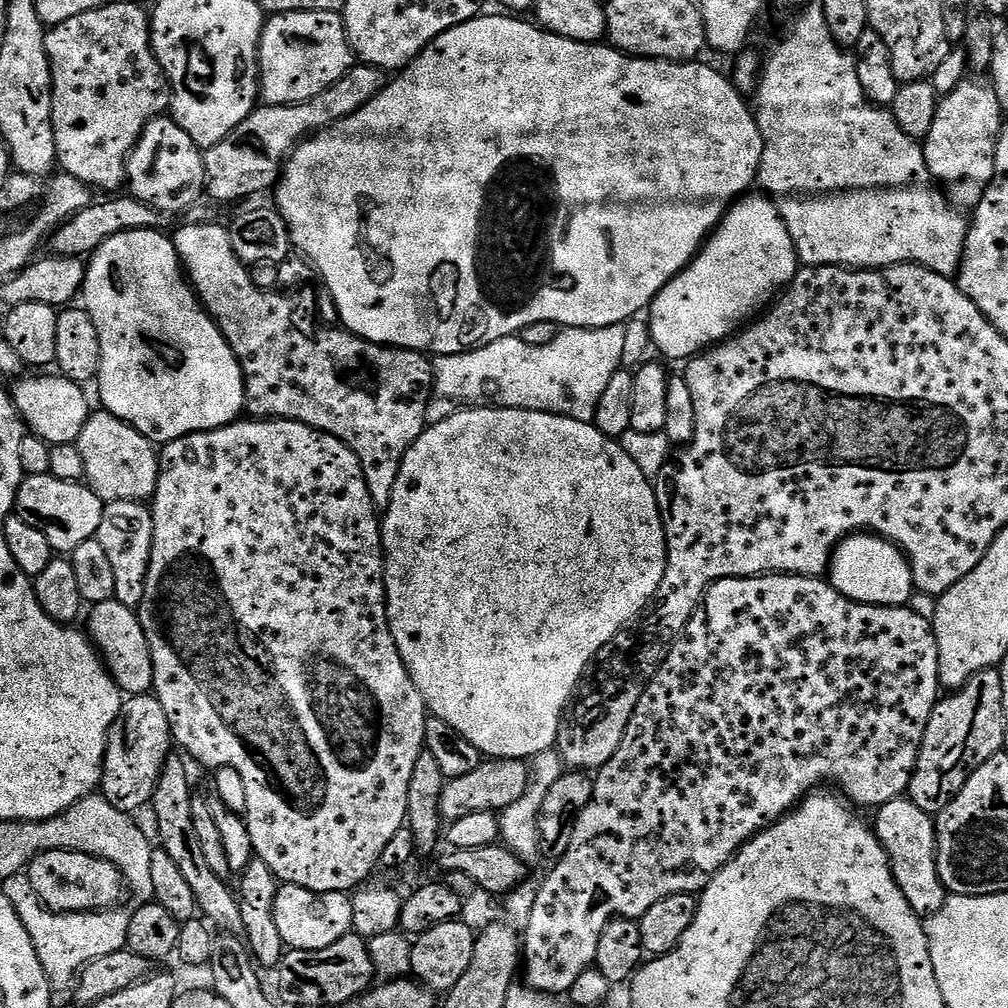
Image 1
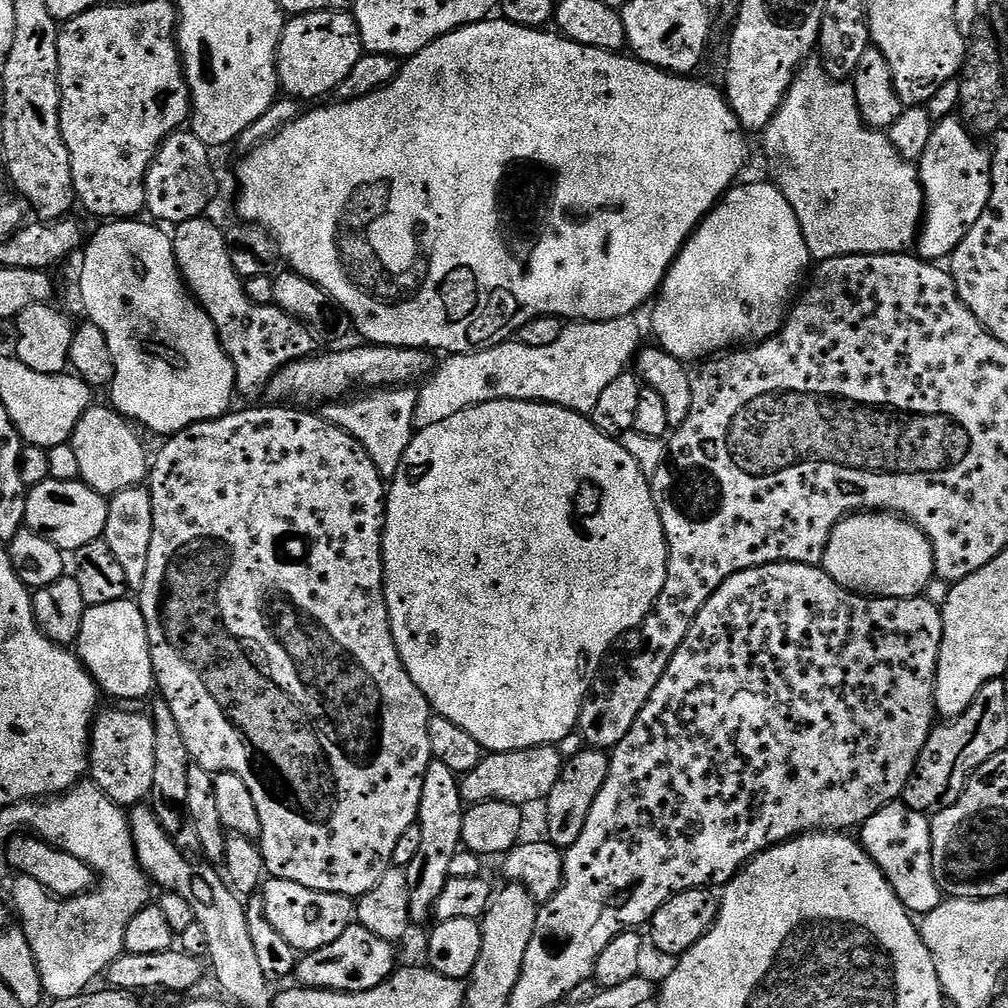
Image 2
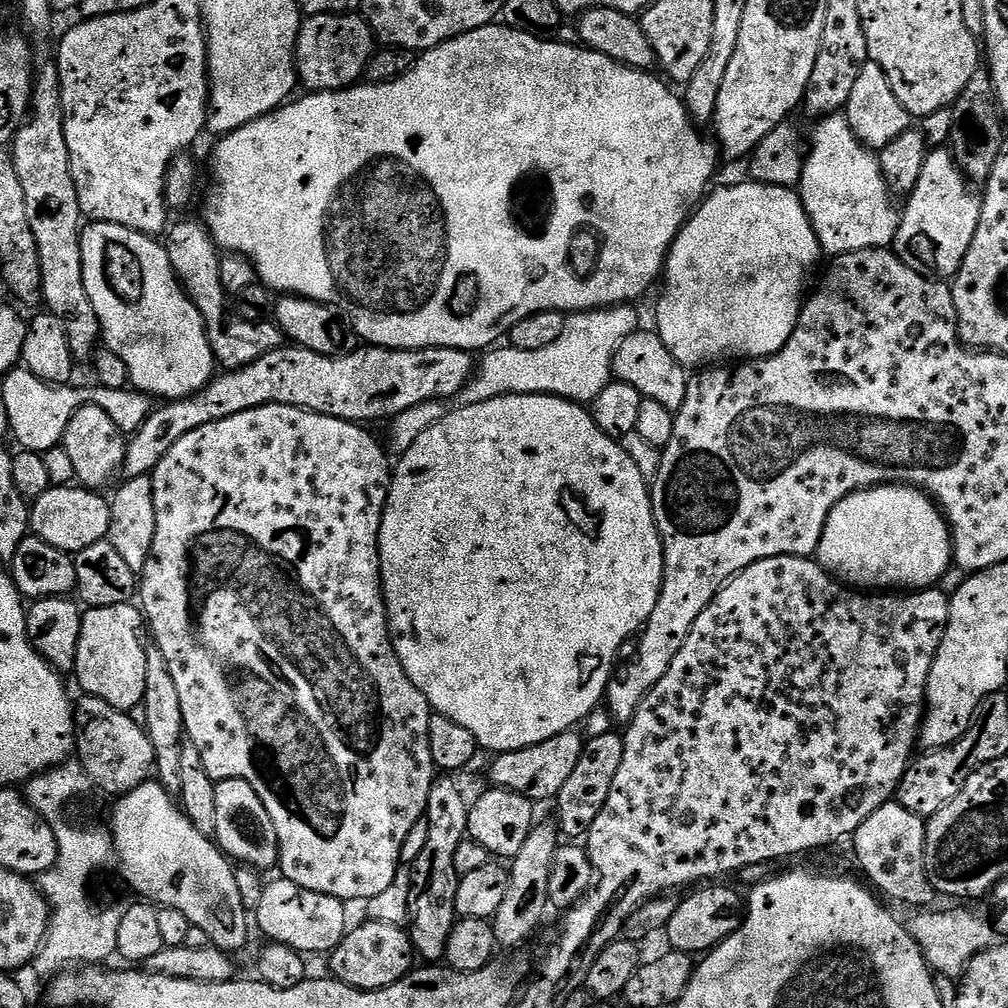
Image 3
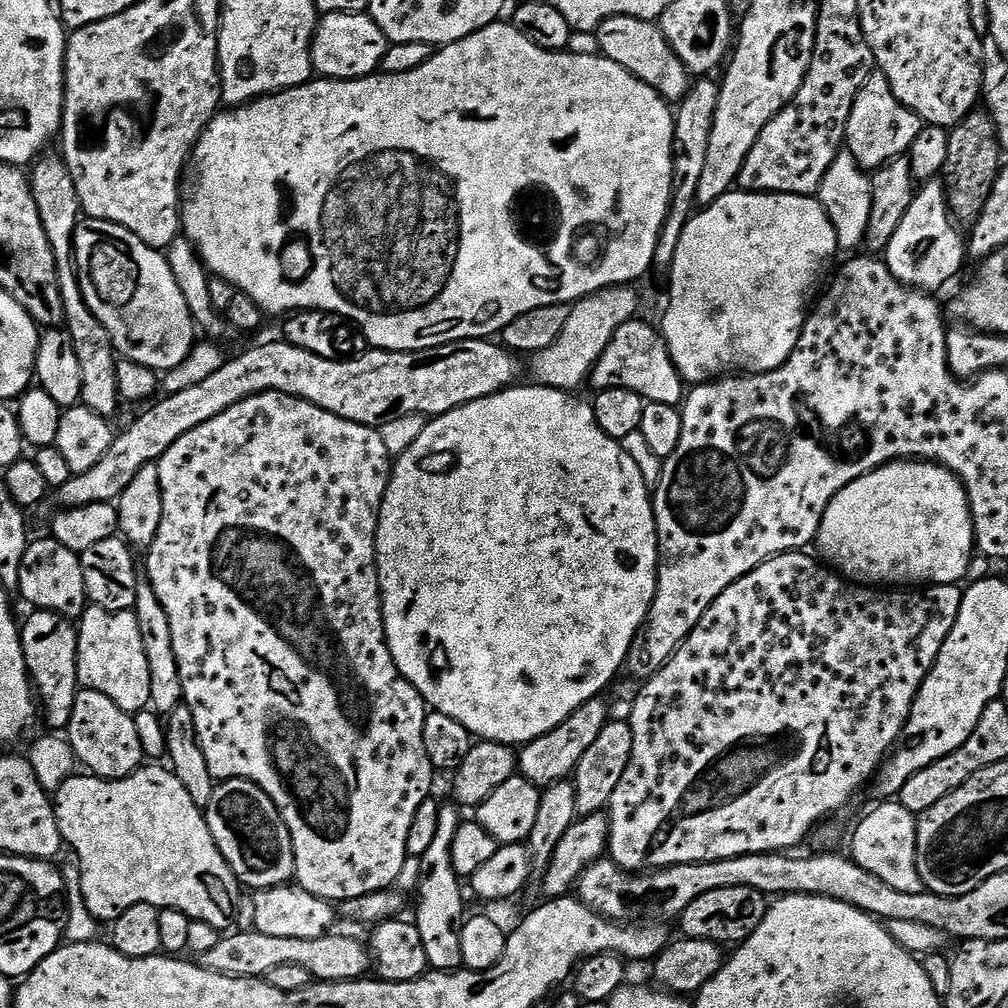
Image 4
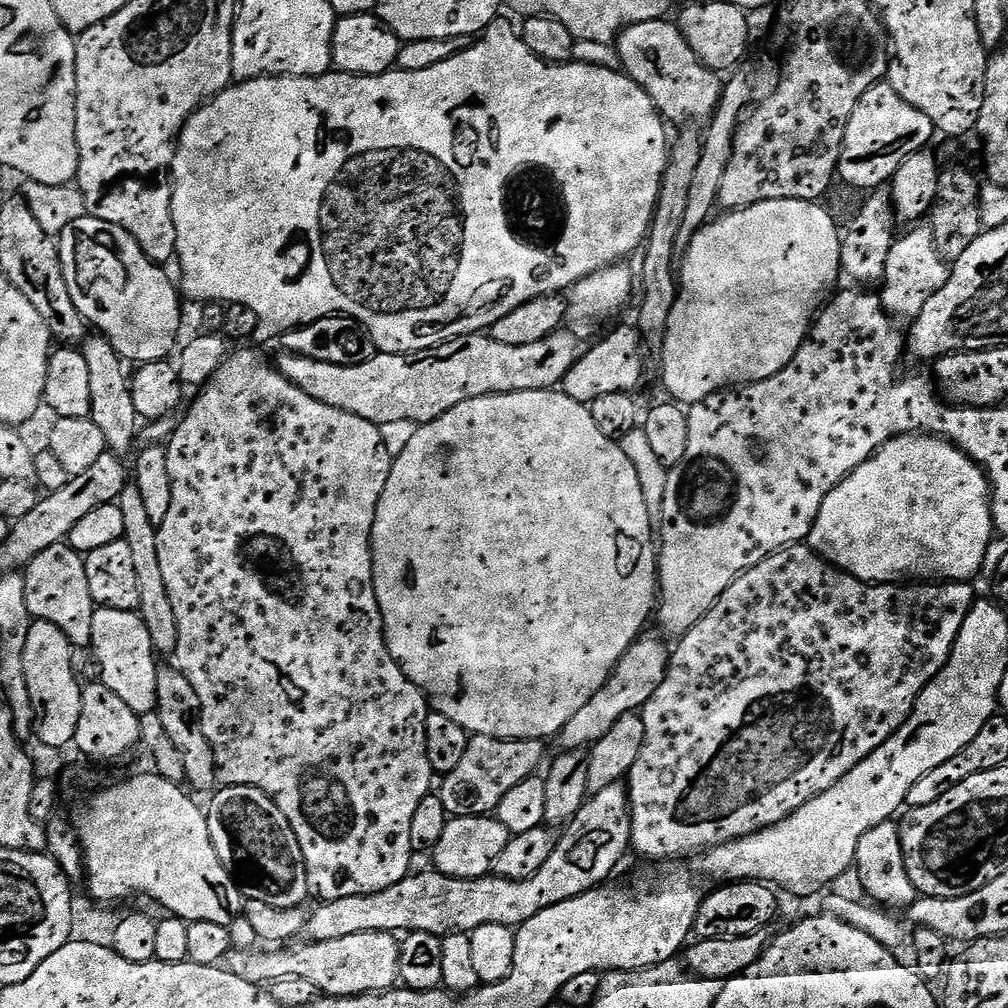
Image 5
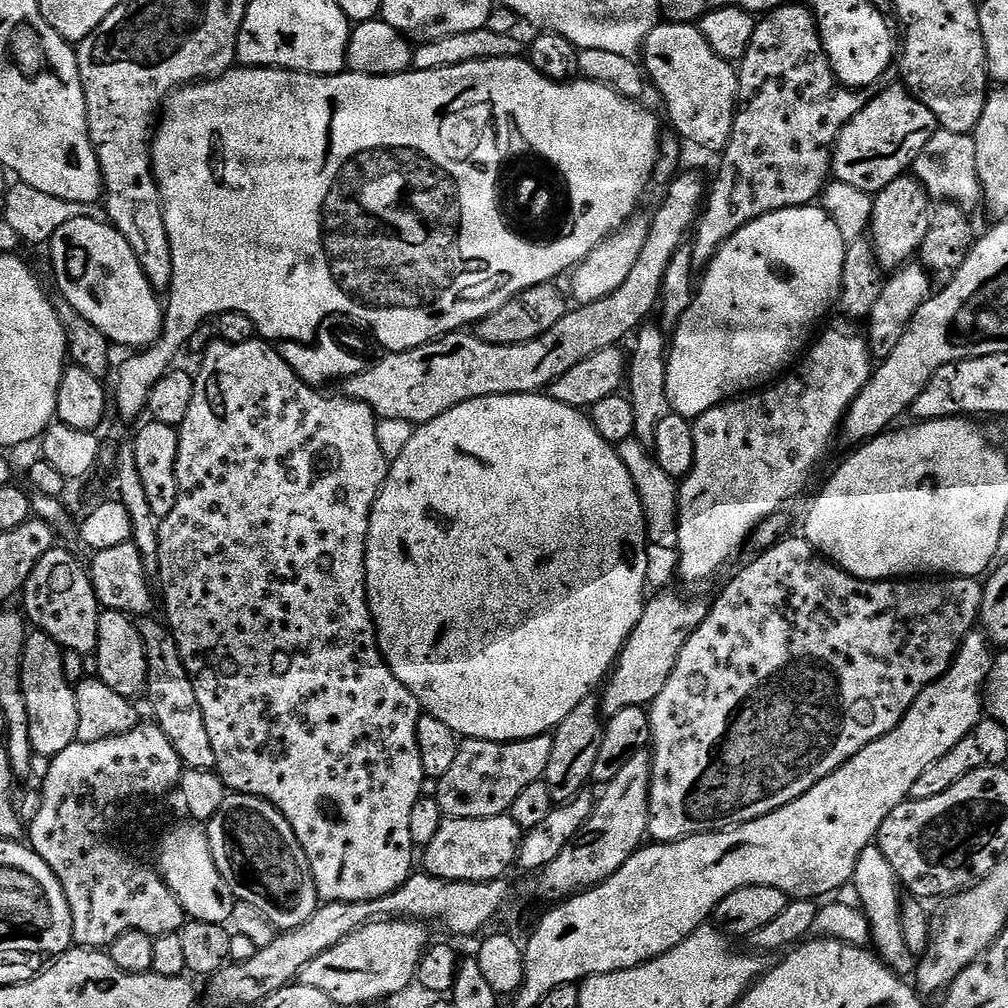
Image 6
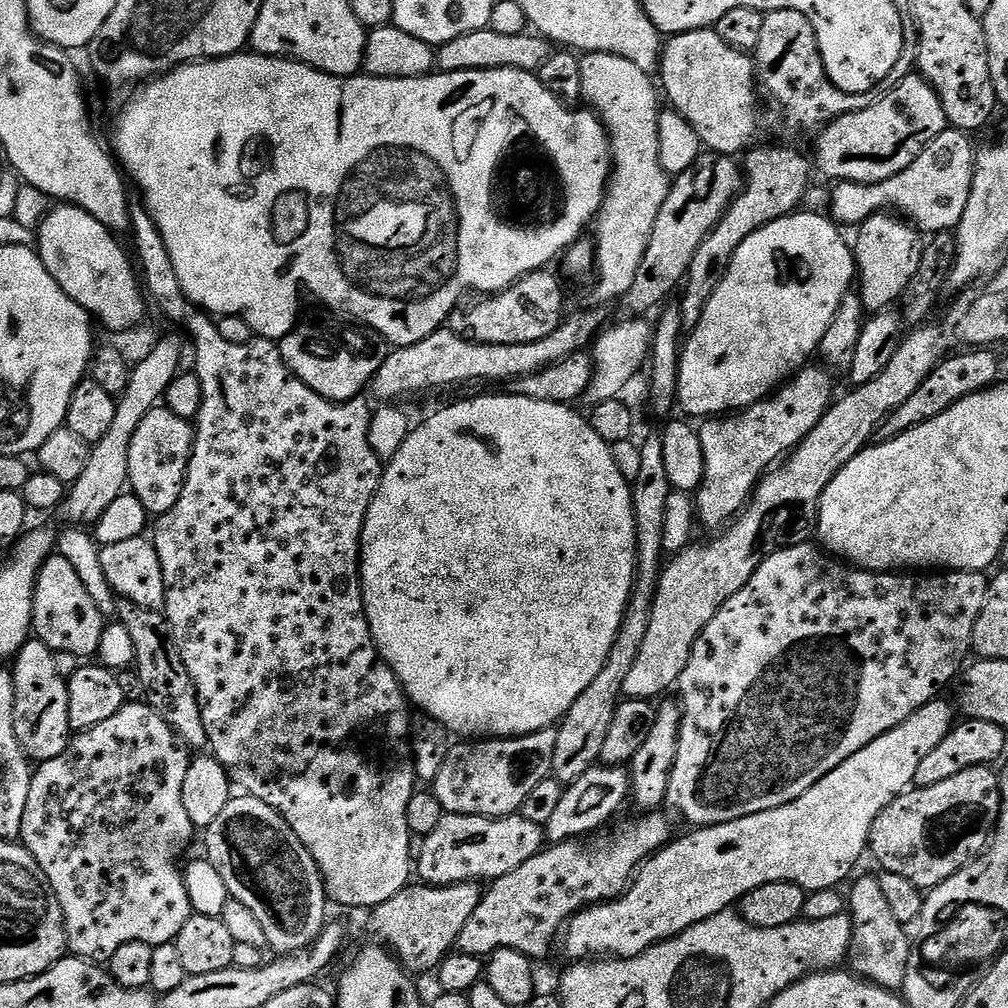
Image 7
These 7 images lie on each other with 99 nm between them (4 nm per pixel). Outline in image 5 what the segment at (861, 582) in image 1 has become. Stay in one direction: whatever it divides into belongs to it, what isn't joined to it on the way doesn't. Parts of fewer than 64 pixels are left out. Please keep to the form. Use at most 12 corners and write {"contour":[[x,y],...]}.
{"contour":[[895,436],[807,547],[867,584],[968,582],[994,540],[983,468]]}

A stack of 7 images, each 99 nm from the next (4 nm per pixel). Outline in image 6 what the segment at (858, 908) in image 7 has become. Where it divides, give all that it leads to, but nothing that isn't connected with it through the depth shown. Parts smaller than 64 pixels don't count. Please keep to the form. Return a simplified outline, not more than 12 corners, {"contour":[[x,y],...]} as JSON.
{"contour":[[879,846],[850,884],[872,931],[875,955],[895,976],[918,958],[902,932],[902,885]]}

